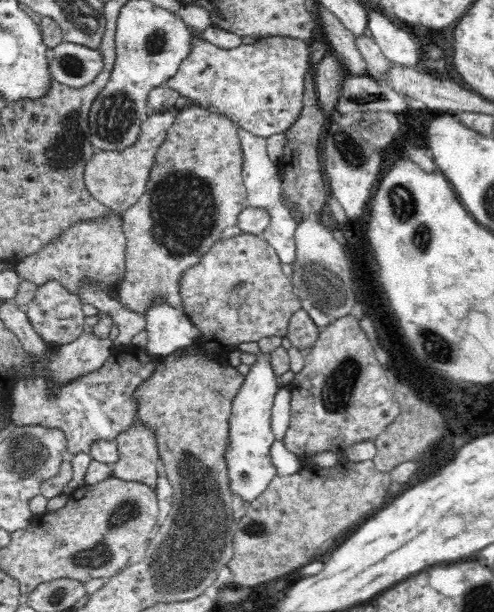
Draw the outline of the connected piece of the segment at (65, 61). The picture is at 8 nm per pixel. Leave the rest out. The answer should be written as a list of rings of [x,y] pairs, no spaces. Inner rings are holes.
[[[63,40],[52,52],[54,57],[49,62],[51,78],[66,87],[86,87],[102,72],[102,54],[99,49]]]

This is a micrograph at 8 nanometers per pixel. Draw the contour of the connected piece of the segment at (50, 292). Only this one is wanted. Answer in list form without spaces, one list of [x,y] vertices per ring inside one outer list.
[[[46,281],[46,284],[37,287],[34,300],[24,307],[25,313],[34,331],[39,334],[43,342],[55,342],[55,344],[66,345],[78,340],[82,332],[88,329],[85,323],[87,317],[82,310],[83,302],[78,295],[71,293],[58,281]]]

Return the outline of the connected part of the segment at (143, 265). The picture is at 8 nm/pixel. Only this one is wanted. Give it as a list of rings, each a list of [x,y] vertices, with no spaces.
[[[198,104],[178,112],[175,123],[168,128],[164,142],[156,150],[144,194],[123,213],[127,241],[126,276],[118,285],[117,296],[123,306],[145,314],[150,304],[153,304],[154,296],[163,296],[174,308],[181,307],[178,284],[182,284],[183,273],[196,265],[217,241],[231,232],[238,224],[240,212],[249,207],[242,166],[243,150],[238,123]]]

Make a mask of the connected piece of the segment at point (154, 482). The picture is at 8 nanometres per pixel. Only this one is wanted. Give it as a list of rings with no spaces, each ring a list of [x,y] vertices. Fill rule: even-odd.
[[[136,420],[134,425],[121,432],[114,441],[119,452],[119,461],[111,465],[114,477],[128,482],[141,482],[157,492],[159,476],[156,462],[159,452],[154,431]]]

